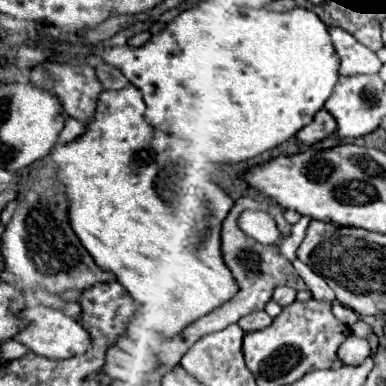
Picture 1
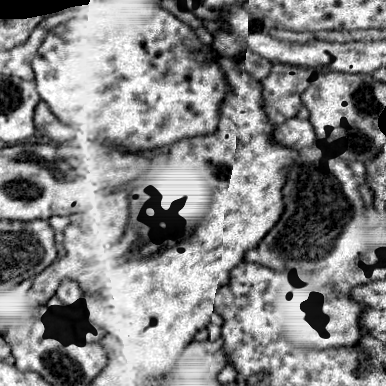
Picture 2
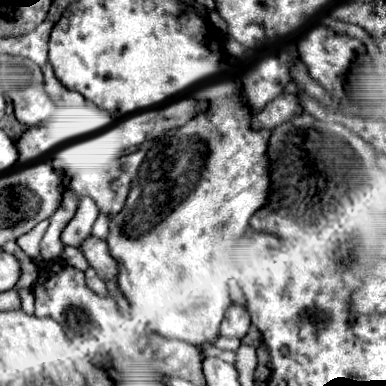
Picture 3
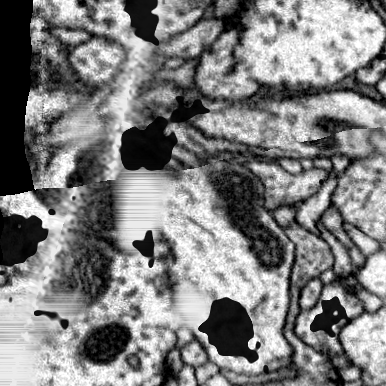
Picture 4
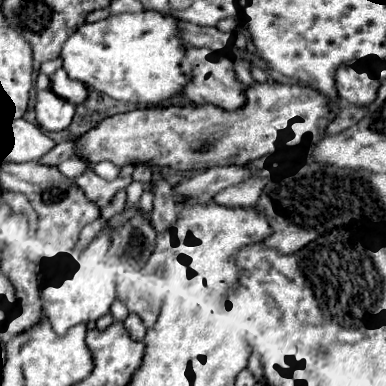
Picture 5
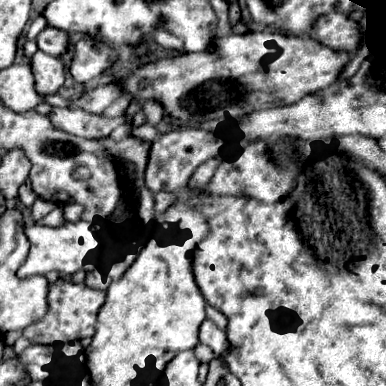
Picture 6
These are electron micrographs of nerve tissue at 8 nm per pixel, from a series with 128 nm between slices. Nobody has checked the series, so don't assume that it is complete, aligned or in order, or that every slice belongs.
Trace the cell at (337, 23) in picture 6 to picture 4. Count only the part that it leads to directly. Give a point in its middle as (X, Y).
(93, 63)

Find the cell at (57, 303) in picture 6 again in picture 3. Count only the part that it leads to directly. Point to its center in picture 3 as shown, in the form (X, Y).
(61, 293)

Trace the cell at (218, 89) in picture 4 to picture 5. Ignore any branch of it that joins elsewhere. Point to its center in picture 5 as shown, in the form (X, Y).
(215, 83)

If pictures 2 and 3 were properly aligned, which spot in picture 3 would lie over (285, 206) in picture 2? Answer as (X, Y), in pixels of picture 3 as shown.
(295, 181)

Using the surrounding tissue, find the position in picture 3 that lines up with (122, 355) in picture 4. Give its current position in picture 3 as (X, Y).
(302, 328)

